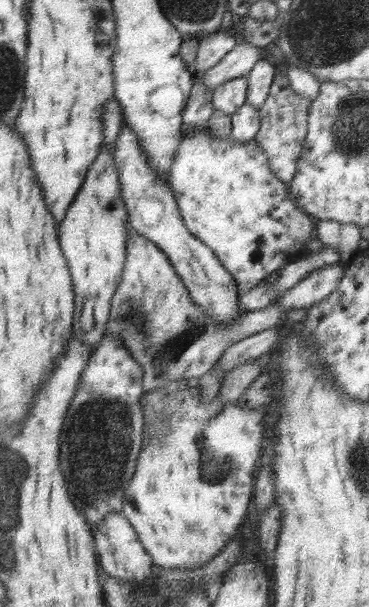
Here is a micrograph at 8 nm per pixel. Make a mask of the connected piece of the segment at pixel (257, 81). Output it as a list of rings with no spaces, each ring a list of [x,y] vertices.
[[[259,59],[247,74],[246,103],[261,108],[269,96],[270,86],[275,78],[275,64],[266,59]]]

